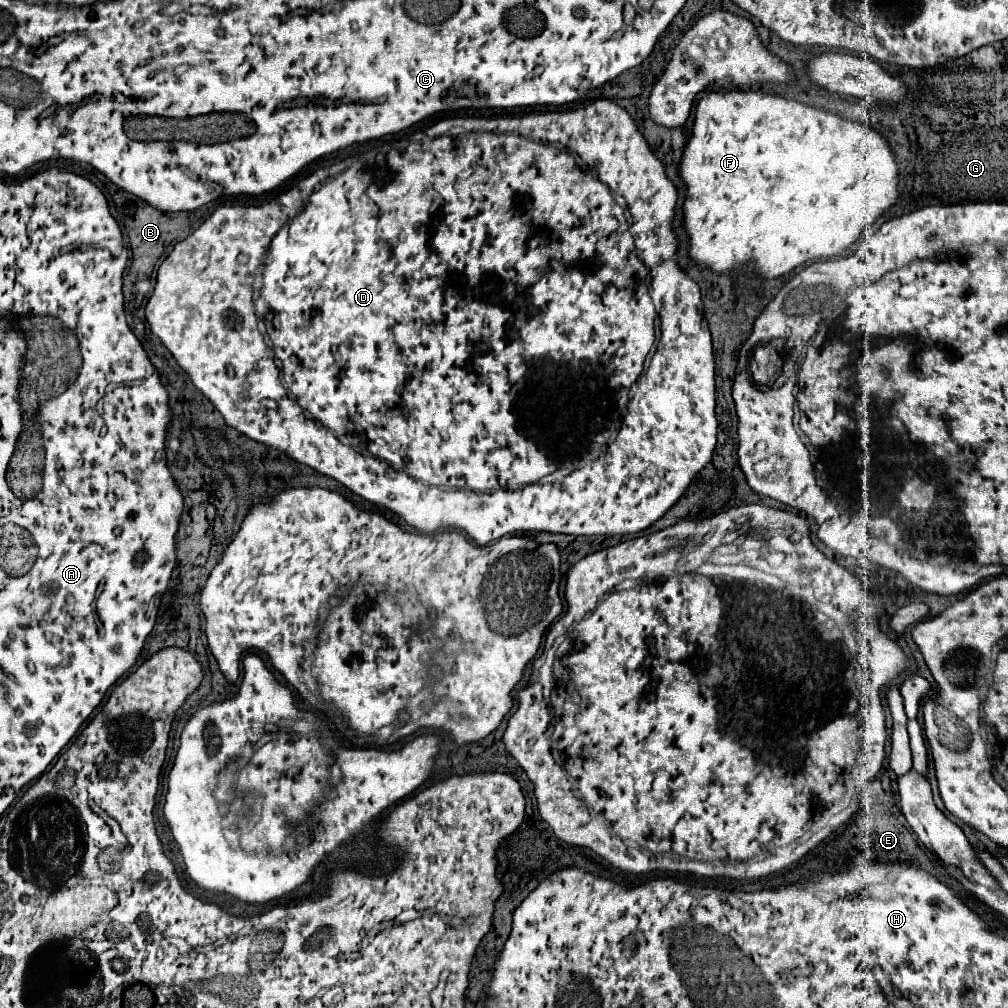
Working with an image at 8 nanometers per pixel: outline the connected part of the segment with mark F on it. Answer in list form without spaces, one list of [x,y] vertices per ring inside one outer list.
[[[732,91],[732,93],[706,93],[696,109],[694,133],[686,143],[684,157],[680,163],[680,175],[686,183],[686,201],[684,201],[684,225],[690,235],[690,251],[688,255],[698,261],[702,267],[712,267],[714,271],[734,271],[740,267],[752,267],[760,277],[780,277],[794,267],[824,257],[840,257],[850,245],[862,235],[864,228],[871,226],[876,217],[880,217],[888,207],[892,207],[898,193],[898,163],[894,159],[892,149],[880,133],[866,129],[862,123],[840,119],[838,115],[820,111],[816,107],[808,107],[798,101],[788,101],[778,95],[754,93],[754,91]]]

